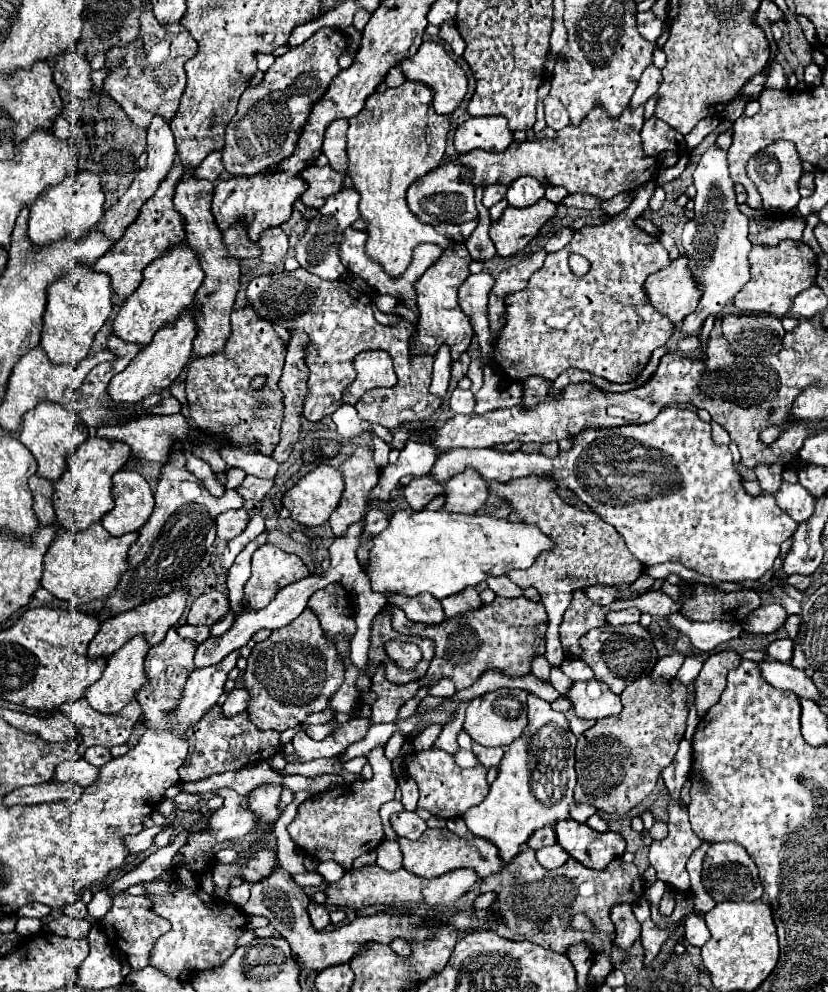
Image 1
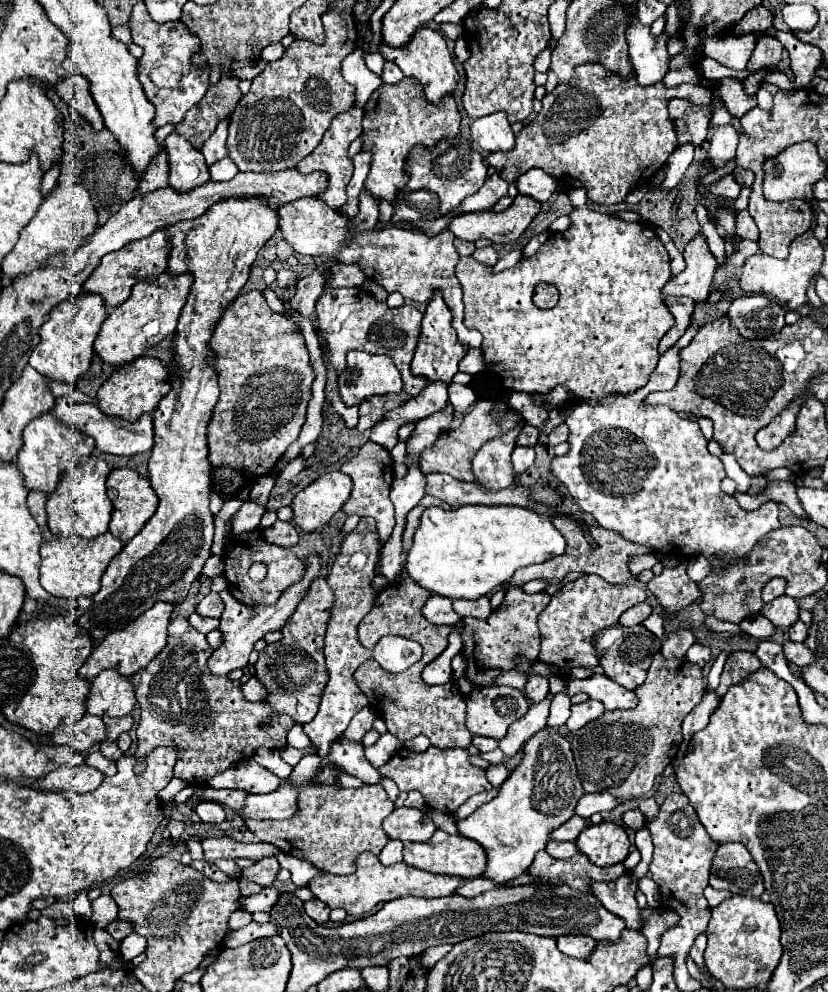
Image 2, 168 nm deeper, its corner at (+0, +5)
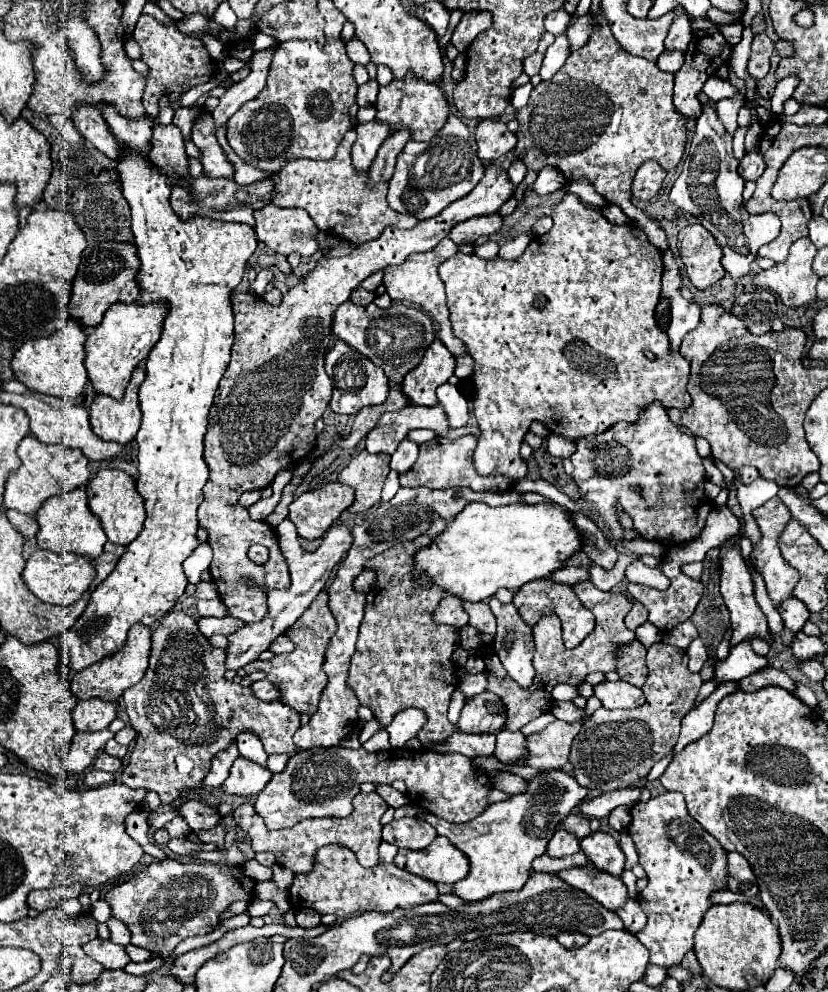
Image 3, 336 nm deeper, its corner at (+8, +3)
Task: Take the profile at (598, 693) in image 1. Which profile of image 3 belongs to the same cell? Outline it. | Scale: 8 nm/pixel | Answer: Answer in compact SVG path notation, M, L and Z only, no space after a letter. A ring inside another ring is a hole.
M601 682L593 686L593 696L597 696L603 704L603 708L613 710L613 708L637 708L645 702L643 690L637 686L631 686L629 682Z

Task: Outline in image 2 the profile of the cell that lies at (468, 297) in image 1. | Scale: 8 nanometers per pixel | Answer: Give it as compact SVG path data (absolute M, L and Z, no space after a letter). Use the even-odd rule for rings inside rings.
M513 250L513 252L505 254L505 256L493 266L493 270L495 270L495 272L501 272L501 270L505 270L505 268L511 268L511 266L515 266L515 264L521 260L521 256L523 256L523 250Z

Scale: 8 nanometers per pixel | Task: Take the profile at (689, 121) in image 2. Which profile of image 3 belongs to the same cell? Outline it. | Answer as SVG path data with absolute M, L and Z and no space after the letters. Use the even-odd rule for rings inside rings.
M713 26L709 30L693 30L693 40L691 40L689 48L685 50L685 64L675 74L675 100L673 100L675 112L679 112L687 120L699 118L699 108L703 108L703 104L699 104L699 98L697 96L699 96L705 80L721 64L725 64L729 60L729 54L731 54L731 46L725 42L725 38L717 30L717 26Z

